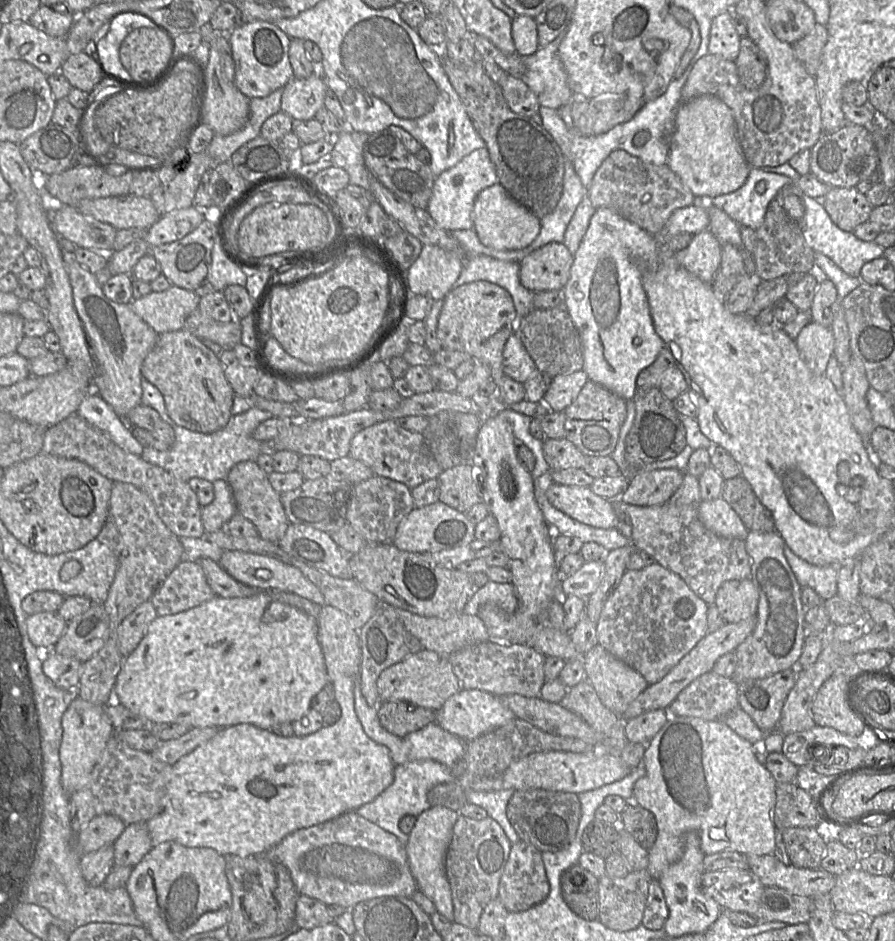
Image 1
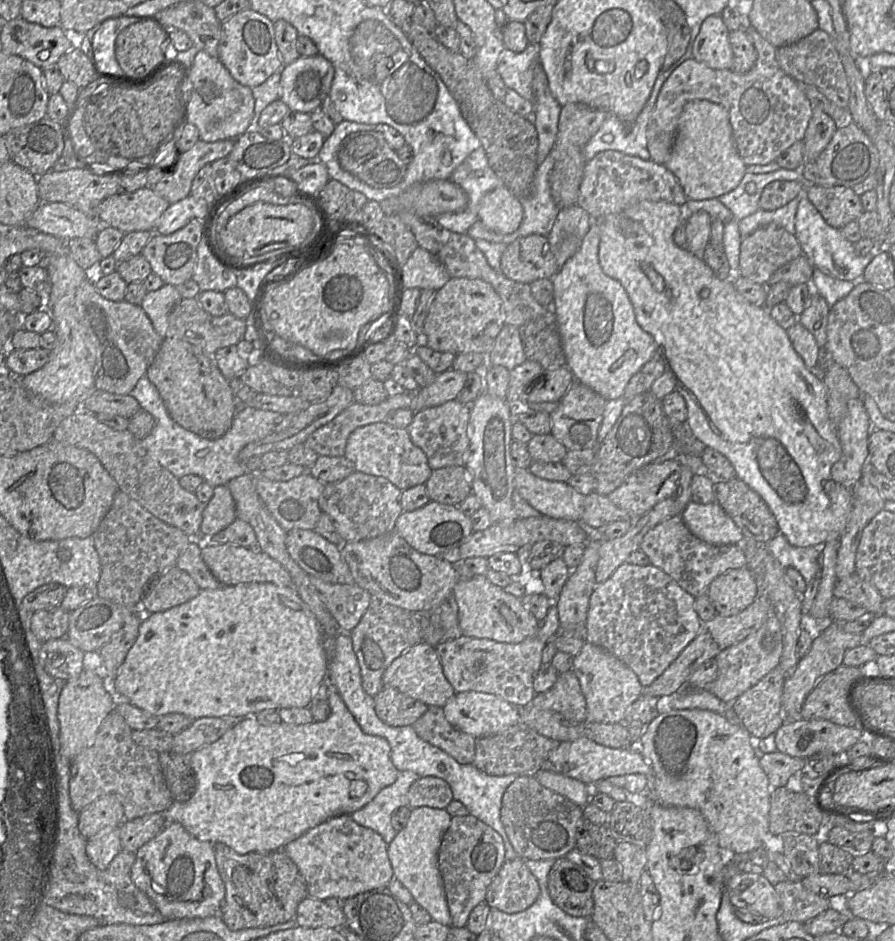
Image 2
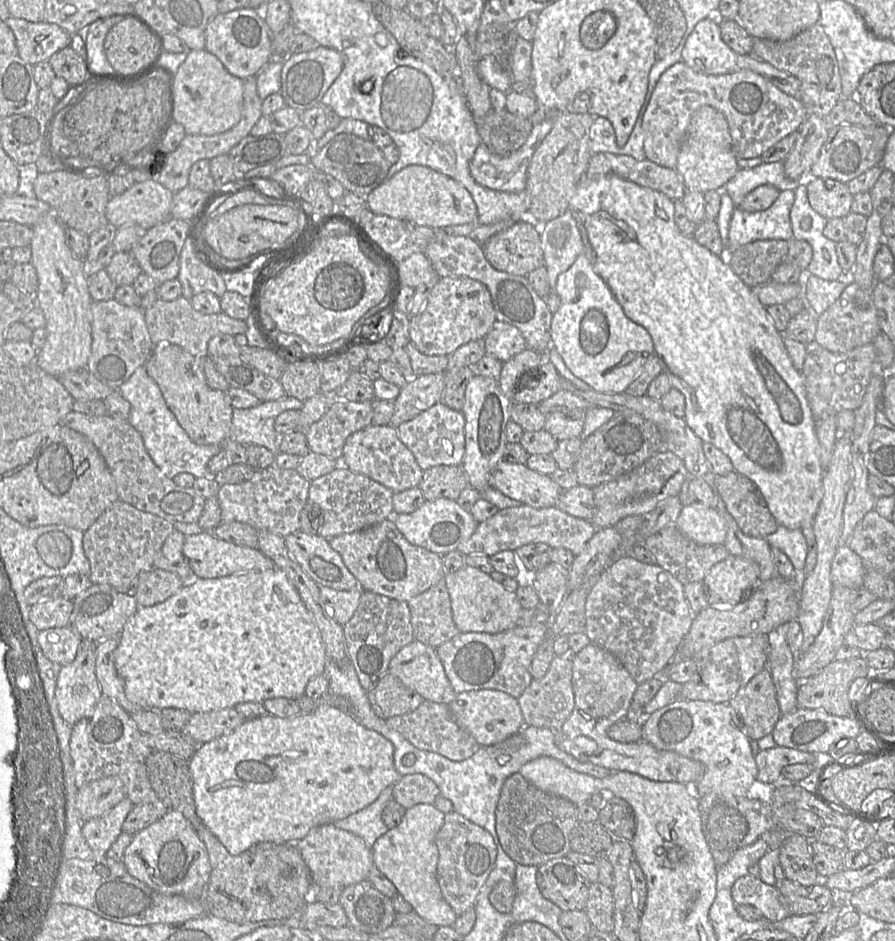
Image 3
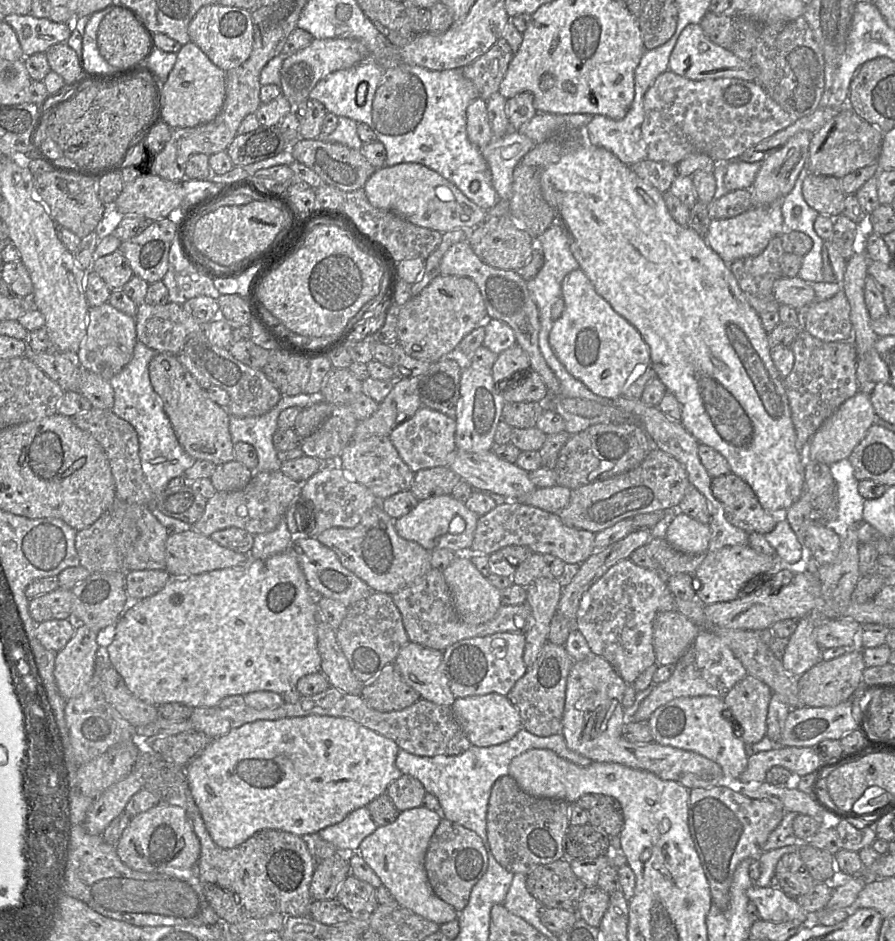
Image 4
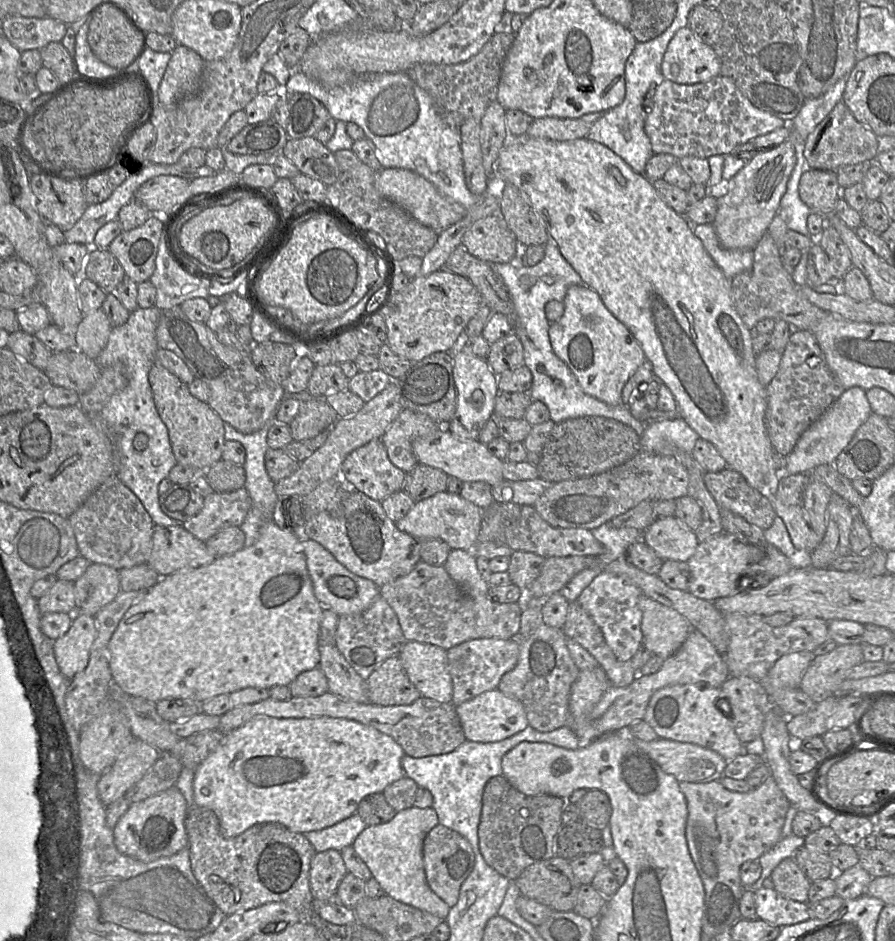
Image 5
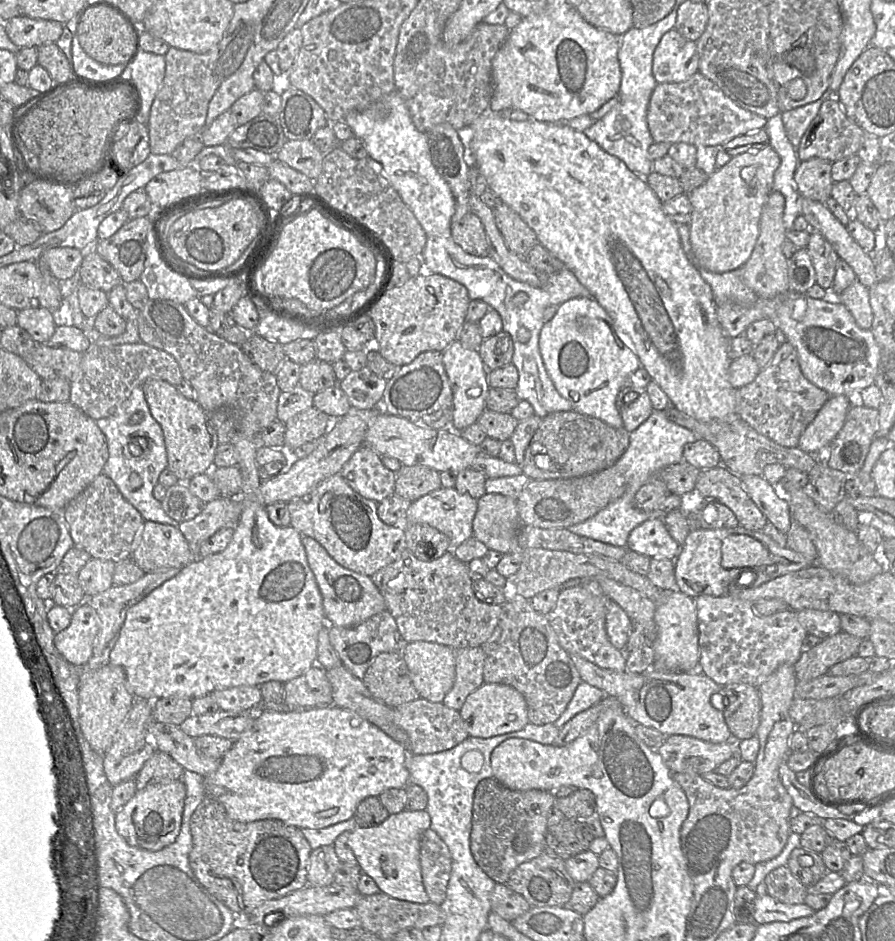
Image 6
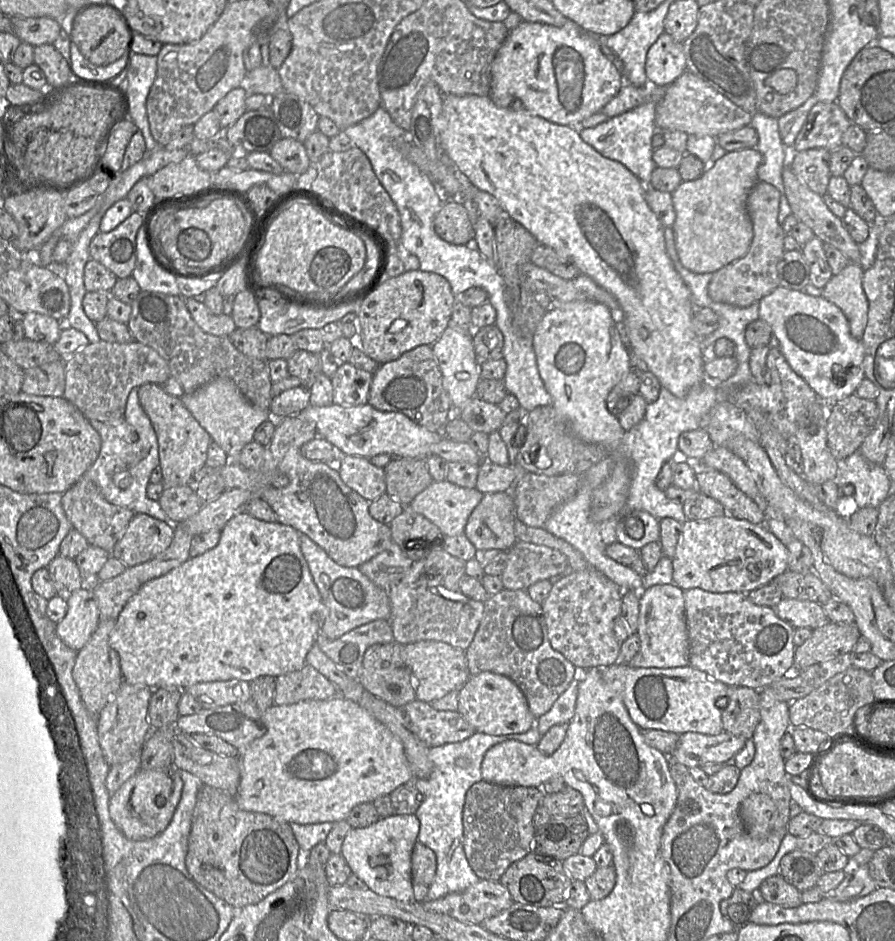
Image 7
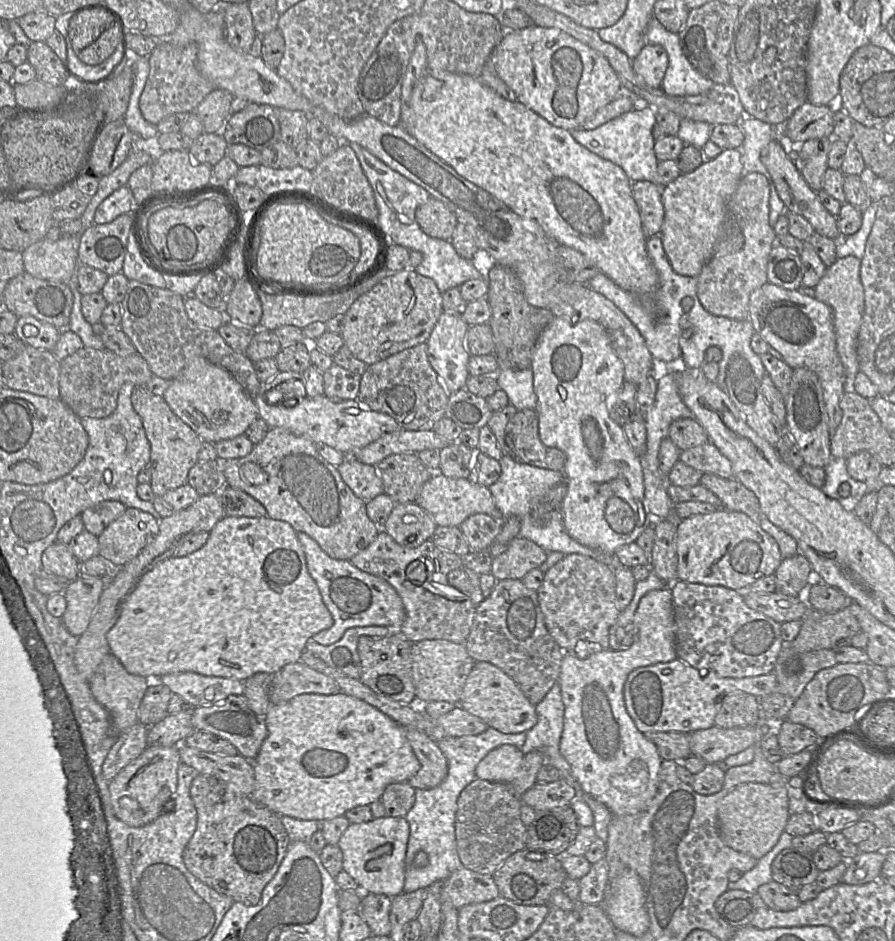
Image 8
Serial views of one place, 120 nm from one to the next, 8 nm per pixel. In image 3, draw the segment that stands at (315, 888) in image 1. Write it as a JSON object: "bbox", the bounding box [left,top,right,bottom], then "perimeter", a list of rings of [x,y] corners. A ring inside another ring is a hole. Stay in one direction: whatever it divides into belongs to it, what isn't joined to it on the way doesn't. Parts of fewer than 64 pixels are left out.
{"bbox":[295,823,374,889],"perimeter":[[[334,823],[312,828],[295,845],[309,868],[314,888],[338,887],[343,889],[346,886],[365,881],[374,866],[371,848],[366,845],[364,840],[358,835],[337,828]]]}

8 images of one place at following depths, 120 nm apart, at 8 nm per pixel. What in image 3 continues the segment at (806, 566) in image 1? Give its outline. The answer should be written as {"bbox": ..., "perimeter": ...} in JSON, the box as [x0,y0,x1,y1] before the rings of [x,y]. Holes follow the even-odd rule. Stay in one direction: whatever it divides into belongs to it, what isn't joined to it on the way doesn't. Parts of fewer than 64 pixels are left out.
{"bbox":[766,525,807,571],"perimeter":[[[778,525],[775,533],[769,535],[766,540],[770,547],[778,548],[789,558],[796,571],[804,570],[807,543],[800,529],[792,530]]]}

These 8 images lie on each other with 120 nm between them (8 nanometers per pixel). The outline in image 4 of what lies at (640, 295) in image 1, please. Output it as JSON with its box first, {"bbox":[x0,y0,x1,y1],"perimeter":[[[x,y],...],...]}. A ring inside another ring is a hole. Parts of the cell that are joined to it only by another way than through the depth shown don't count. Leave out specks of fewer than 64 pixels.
{"bbox":[549,268,651,399],"perimeter":[[[580,268],[573,270],[563,279],[562,297],[566,308],[563,315],[553,322],[549,338],[554,353],[568,372],[595,394],[609,399],[622,396],[638,369],[651,363],[648,344],[641,333],[596,292],[593,284]]]}

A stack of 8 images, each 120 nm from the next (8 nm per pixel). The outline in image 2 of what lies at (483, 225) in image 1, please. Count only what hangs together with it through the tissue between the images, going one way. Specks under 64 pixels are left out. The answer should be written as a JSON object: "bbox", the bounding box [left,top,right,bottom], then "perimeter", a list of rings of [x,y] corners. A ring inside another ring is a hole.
{"bbox":[478,186,523,234],"perimeter":[[[505,186],[497,187],[481,200],[478,220],[498,234],[510,234],[518,229],[523,219],[523,207]]]}

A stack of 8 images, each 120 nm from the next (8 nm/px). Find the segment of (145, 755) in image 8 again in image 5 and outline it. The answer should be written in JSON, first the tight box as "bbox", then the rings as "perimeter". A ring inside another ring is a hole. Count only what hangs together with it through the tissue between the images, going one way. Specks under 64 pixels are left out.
{"bbox":[113,786,188,862],"perimeter":[[[175,786],[130,804],[128,810],[113,828],[114,843],[117,850],[143,862],[151,862],[177,853],[188,846],[185,830],[187,812],[186,800]]]}

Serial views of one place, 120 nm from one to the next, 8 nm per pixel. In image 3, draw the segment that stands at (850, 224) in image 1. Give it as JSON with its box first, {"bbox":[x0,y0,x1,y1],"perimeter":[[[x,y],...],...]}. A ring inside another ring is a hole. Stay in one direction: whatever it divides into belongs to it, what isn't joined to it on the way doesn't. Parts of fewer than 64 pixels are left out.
{"bbox":[807,178,854,219],"perimeter":[[[807,178],[807,197],[810,206],[818,214],[826,219],[845,218],[852,212],[852,204],[854,195],[850,192],[847,184],[835,181],[833,187],[827,187],[826,183],[821,178]]]}

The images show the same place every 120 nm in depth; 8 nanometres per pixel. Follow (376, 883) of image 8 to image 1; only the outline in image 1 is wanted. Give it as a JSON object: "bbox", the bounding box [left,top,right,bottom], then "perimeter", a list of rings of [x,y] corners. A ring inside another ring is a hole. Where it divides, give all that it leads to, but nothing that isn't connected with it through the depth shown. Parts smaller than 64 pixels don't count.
{"bbox":[405,806,459,920],"perimeter":[[[443,806],[430,807],[416,817],[414,827],[405,845],[410,871],[416,880],[418,890],[423,892],[435,905],[439,914],[453,920],[453,904],[451,889],[445,874],[445,855],[452,838],[453,826],[459,816],[458,811],[453,811]]]}

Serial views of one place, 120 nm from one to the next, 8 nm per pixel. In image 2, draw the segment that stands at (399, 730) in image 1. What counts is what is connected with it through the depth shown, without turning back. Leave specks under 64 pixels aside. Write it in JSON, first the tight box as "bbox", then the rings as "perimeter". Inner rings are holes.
{"bbox":[373,686,428,727],"perimeter":[[[383,686],[373,700],[378,718],[392,727],[412,726],[428,709],[425,703],[393,687]]]}

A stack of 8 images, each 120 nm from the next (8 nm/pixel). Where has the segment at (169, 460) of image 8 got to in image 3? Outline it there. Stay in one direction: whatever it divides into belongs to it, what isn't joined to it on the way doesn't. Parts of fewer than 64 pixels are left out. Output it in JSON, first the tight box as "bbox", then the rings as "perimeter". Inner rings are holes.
{"bbox":[145,343,247,464],"perimeter":[[[160,343],[154,346],[145,367],[148,375],[159,386],[167,406],[194,443],[221,446],[233,464],[247,464],[246,446],[230,439],[234,409],[230,398],[225,392],[208,386],[202,358],[191,355],[177,345]]]}

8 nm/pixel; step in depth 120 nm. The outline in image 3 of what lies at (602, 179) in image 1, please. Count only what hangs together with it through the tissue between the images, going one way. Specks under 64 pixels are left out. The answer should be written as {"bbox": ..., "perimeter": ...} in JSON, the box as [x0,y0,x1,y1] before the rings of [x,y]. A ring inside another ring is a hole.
{"bbox":[586,152,686,200],"perimeter":[[[610,152],[593,154],[586,176],[592,178],[609,173],[661,192],[671,200],[681,200],[686,192],[679,174],[673,168],[662,167],[647,158],[638,161],[629,155]]]}

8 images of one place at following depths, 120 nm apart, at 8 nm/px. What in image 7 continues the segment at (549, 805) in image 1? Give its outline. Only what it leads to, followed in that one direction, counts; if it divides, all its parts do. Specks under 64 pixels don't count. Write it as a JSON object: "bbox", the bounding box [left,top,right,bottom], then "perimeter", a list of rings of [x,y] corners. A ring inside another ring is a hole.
{"bbox":[462,780,543,881],"perimeter":[[[484,780],[467,790],[462,811],[463,848],[480,879],[499,881],[513,862],[533,851],[533,815],[543,796],[541,787],[502,786]]]}

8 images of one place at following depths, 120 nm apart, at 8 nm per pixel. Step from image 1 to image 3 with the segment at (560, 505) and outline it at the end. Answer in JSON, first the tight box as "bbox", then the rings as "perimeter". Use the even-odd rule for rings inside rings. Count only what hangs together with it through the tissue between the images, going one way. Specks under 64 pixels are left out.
{"bbox":[490,460,563,508],"perimeter":[[[505,460],[499,462],[493,471],[490,487],[535,508],[555,507],[563,491],[549,475],[534,471],[526,464]]]}

